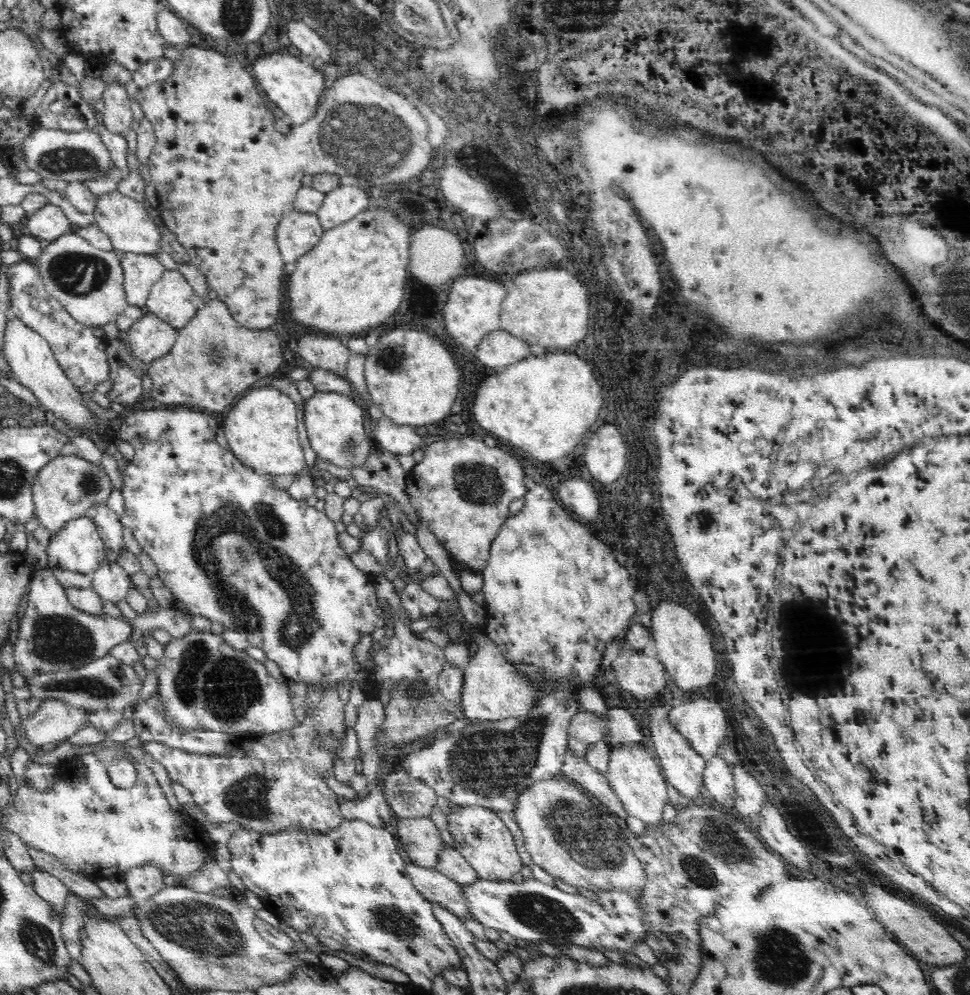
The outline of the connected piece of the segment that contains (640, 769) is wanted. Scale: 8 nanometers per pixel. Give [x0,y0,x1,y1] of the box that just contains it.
[606,743,668,826]

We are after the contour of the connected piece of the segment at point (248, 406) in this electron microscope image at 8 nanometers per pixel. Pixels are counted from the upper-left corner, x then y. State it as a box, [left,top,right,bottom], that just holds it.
[223,383,307,474]

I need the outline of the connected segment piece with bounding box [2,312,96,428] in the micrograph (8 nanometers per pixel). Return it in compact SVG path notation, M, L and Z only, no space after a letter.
M10 312L7 313L6 324L4 324L2 352L11 366L14 378L34 393L39 400L38 402L47 412L54 412L57 416L66 420L70 426L90 428L90 426L95 425L96 418L86 407L80 392L74 389L72 383L66 381L49 342L35 330L32 330L32 327L26 325L20 317Z

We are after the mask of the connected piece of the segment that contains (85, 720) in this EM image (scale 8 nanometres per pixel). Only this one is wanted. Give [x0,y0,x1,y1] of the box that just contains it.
[22,699,89,746]

